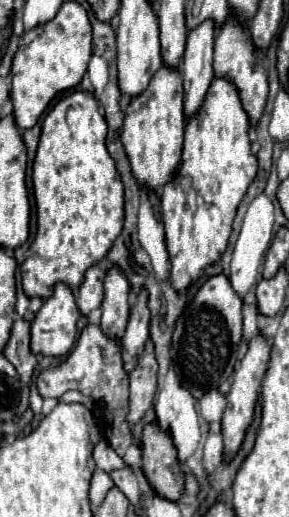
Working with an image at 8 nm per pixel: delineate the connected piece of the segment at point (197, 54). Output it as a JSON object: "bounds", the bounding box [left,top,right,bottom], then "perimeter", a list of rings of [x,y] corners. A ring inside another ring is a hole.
{"bounds":[181,21,213,121],"perimeter":[[[213,21],[201,23],[187,37],[187,47],[181,63],[185,91],[185,121],[191,119],[203,107],[205,93],[213,81],[213,41]]]}

